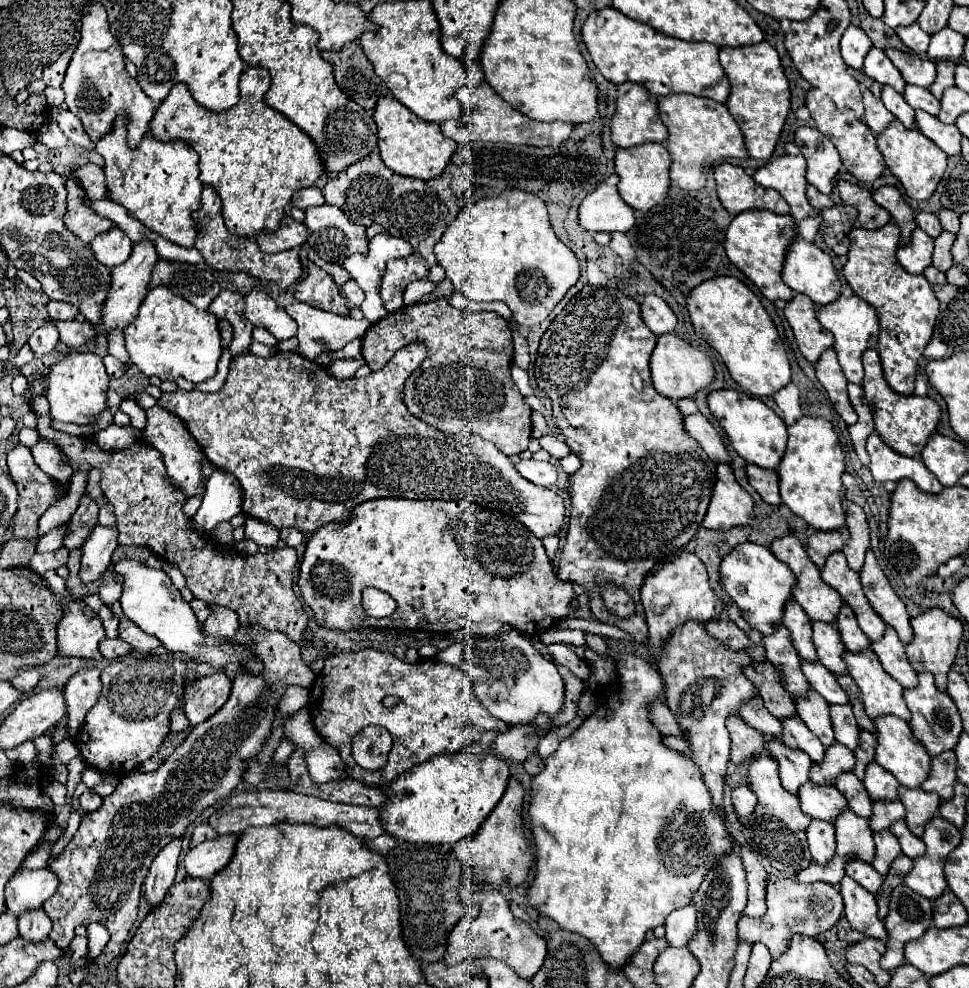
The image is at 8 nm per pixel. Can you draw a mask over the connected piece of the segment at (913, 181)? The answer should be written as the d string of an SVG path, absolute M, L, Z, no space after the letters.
M892 121L880 135L878 135L878 149L886 161L886 167L892 171L892 175L902 183L906 195L914 201L926 201L936 191L936 185L940 183L948 157L920 131L906 129L900 121Z

